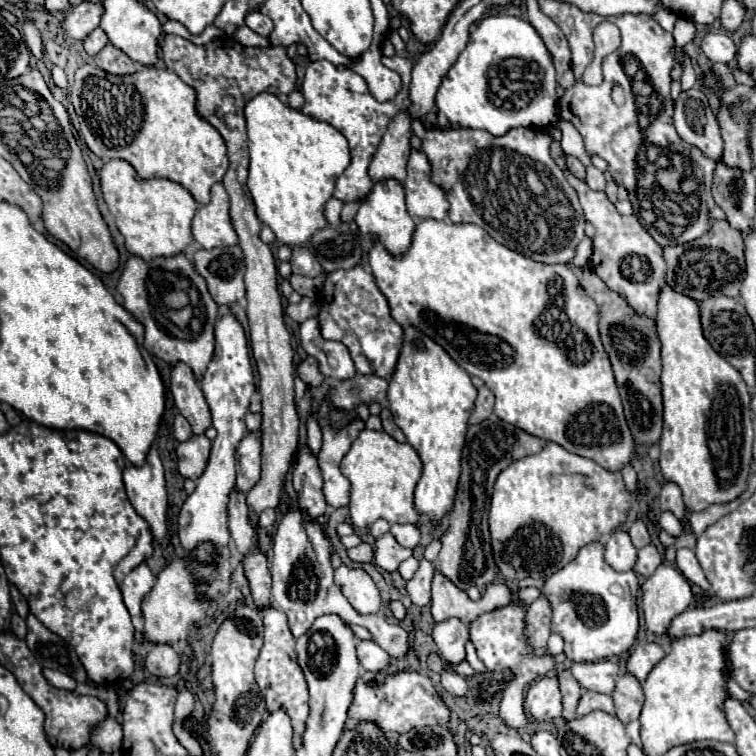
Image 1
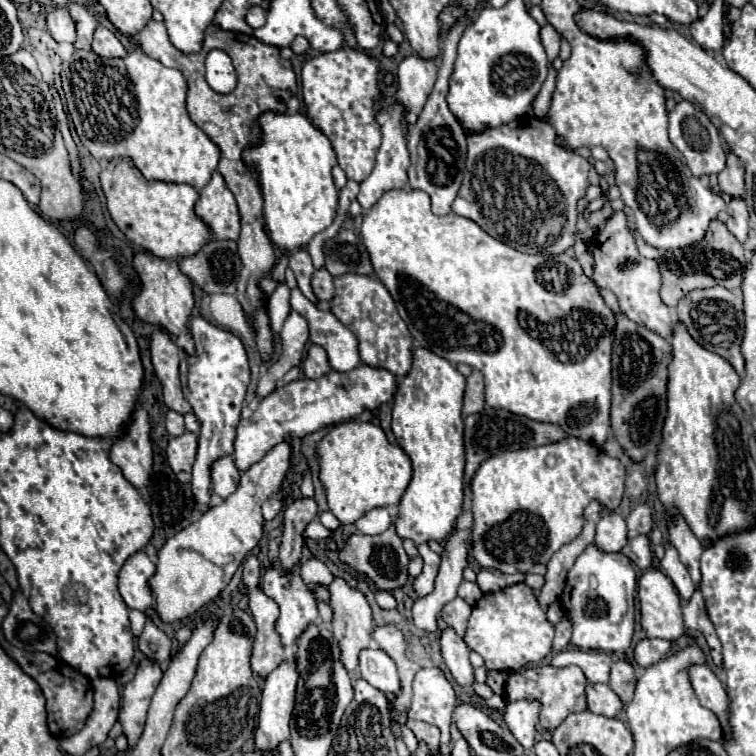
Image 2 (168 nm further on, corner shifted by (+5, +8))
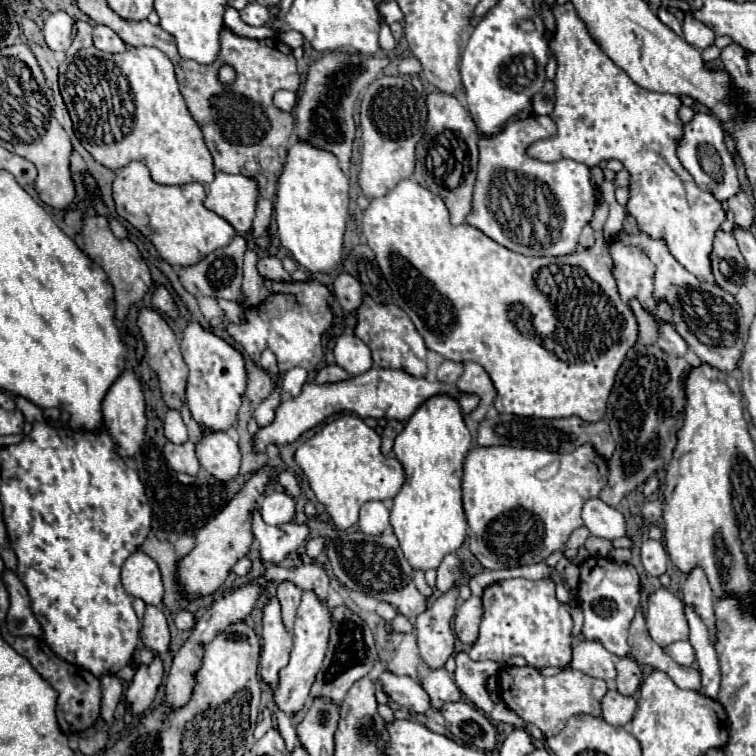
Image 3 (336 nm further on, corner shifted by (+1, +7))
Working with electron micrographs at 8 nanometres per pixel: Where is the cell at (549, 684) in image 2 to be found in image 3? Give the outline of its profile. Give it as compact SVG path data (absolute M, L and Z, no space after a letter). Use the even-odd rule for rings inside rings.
M504 666L498 672L498 694L510 710L514 710L524 722L538 726L544 736L558 734L570 716L574 714L592 714L602 716L600 700L606 694L606 682L592 678L580 670L564 670L556 676L542 676L532 666L516 668Z

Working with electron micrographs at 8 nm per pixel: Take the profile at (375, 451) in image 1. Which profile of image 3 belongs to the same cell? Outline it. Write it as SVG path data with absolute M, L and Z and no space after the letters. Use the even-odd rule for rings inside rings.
M344 414L328 422L308 442L296 450L296 462L308 476L316 498L326 506L330 518L340 530L348 530L358 522L362 504L370 500L394 498L406 482L404 466L398 458L386 458L380 452L382 438L362 422L362 418Z

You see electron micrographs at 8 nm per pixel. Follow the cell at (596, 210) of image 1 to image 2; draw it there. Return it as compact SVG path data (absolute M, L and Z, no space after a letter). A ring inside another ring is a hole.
M622 211L614 213L606 221L606 227L590 243L590 253L594 257L594 283L602 289L610 289L616 295L620 311L630 317L630 321L646 325L646 329L658 333L660 337L672 337L676 321L672 317L672 311L660 299L662 277L658 271L658 263L638 253L636 241L626 227L626 215Z

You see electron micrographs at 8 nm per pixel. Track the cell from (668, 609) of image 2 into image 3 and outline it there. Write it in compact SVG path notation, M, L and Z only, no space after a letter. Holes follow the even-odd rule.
M658 588L648 596L646 626L652 640L660 646L688 640L688 622L684 616L684 602L668 588Z

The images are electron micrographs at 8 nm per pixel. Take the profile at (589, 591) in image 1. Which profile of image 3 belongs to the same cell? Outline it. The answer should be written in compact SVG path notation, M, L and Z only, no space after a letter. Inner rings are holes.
M590 556L580 564L580 584L578 584L578 604L584 612L582 634L588 640L598 640L608 652L616 656L628 656L628 628L634 620L636 608L640 604L640 576L632 564L616 564L602 556Z

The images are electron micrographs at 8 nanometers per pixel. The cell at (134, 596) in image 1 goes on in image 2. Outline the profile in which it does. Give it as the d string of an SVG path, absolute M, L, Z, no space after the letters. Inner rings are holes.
M144 551L130 555L122 565L118 589L130 609L146 611L148 607L152 607L154 595L150 589L150 577L154 575L154 569L154 563L146 557Z

